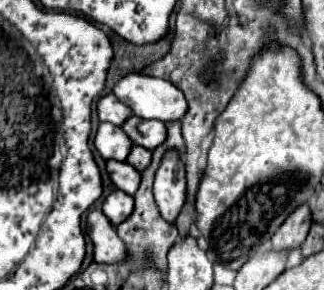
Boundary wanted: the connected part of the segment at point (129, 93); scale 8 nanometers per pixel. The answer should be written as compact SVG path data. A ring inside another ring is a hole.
M142 73L122 77L114 87L114 95L140 119L168 123L180 121L188 113L188 101L174 83Z

